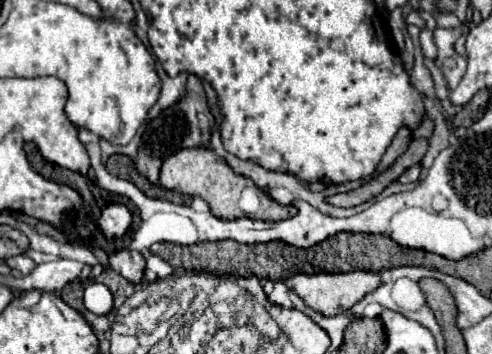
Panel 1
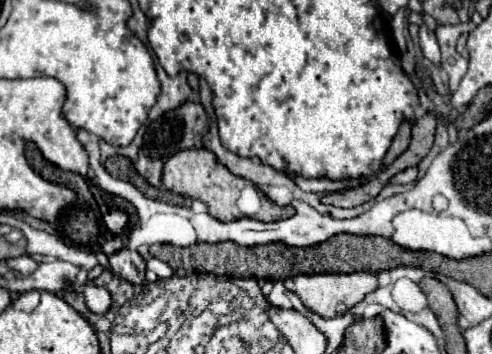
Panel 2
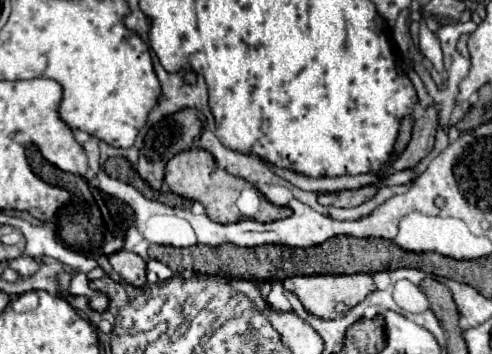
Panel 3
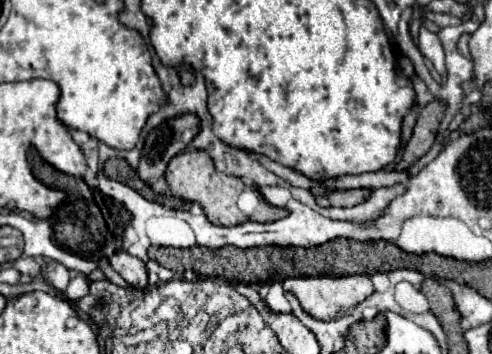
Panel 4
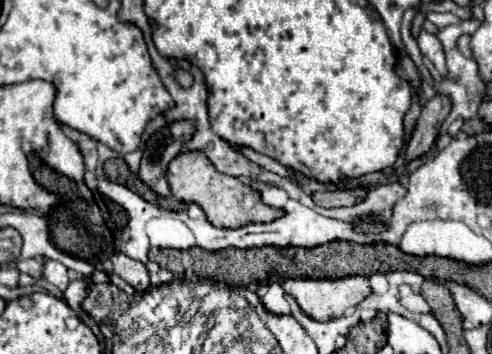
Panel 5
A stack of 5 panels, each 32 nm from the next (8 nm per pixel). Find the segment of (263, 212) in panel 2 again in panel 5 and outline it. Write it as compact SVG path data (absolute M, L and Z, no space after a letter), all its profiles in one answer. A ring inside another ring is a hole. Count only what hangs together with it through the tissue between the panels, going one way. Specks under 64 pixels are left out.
M182 152L178 154L170 166L168 166L168 184L172 188L172 194L186 202L186 204L198 204L206 218L216 226L216 228L240 228L250 222L272 222L280 218L284 212L272 206L266 206L264 202L258 202L252 210L242 210L240 202L244 194L250 192L246 184L242 184L240 178L216 172L214 164L202 154L202 152Z

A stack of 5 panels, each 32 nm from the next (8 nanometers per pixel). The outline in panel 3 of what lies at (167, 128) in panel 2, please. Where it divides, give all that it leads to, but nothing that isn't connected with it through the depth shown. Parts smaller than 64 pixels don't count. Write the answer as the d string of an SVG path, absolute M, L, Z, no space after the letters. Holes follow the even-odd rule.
M186 108L186 110L180 110L172 116L166 116L160 124L152 126L144 138L144 146L140 150L140 160L138 160L138 174L142 180L146 180L154 190L162 190L164 188L164 168L168 164L168 160L182 152L182 150L188 150L194 146L194 142L200 138L202 134L202 128L204 128L204 116L196 110L196 108Z

